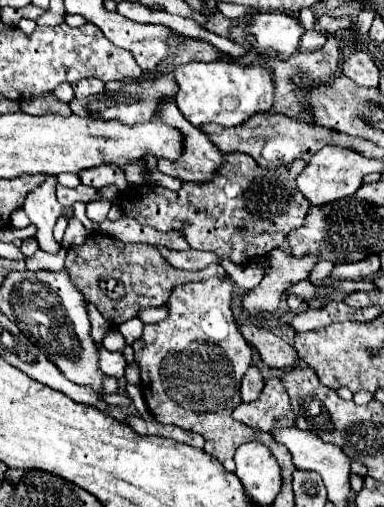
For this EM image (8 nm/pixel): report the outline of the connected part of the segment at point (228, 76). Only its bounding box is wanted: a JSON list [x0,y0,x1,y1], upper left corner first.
[174,62,274,126]

